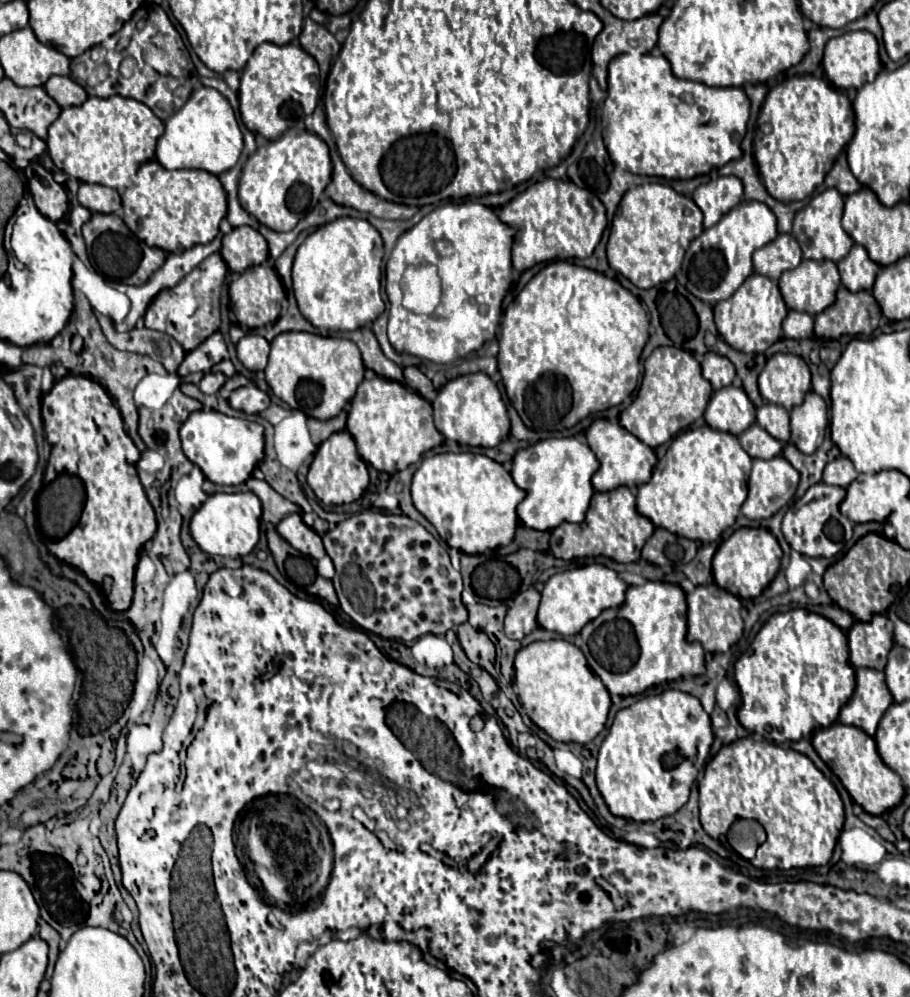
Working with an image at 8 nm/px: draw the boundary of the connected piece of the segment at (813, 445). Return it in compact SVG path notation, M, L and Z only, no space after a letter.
M810 391L804 397L804 403L790 411L790 429L792 429L790 441L802 453L810 455L822 445L826 425L828 425L828 407L820 395Z

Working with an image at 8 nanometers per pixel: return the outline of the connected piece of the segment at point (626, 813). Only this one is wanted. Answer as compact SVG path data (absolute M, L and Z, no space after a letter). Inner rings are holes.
M668 689L660 695L642 697L634 705L620 709L614 717L612 727L608 729L606 739L602 741L602 747L598 753L598 767L596 767L596 783L598 783L598 789L600 789L608 809L614 815L632 819L632 821L656 821L660 817L676 813L688 801L690 787L698 775L700 762L707 762L713 742L714 731L712 731L710 717L702 709L700 701L690 693ZM666 753L674 753L668 757L670 763L676 763L674 769L664 769L662 757Z

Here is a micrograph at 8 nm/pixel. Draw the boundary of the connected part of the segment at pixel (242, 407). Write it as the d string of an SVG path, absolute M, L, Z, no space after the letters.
M246 385L232 391L228 403L232 409L254 415L254 413L262 413L270 405L270 397L264 391L260 391L256 385Z

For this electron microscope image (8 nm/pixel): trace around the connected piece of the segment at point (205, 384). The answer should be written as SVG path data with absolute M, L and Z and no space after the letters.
M206 373L198 387L202 393L212 395L212 393L218 393L218 389L224 385L224 381L226 381L226 377L222 373Z

